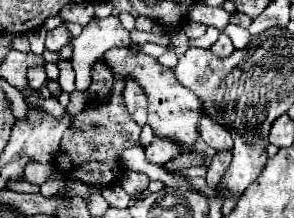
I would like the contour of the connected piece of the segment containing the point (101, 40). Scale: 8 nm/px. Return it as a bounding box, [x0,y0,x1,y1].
[72,16,130,92]

